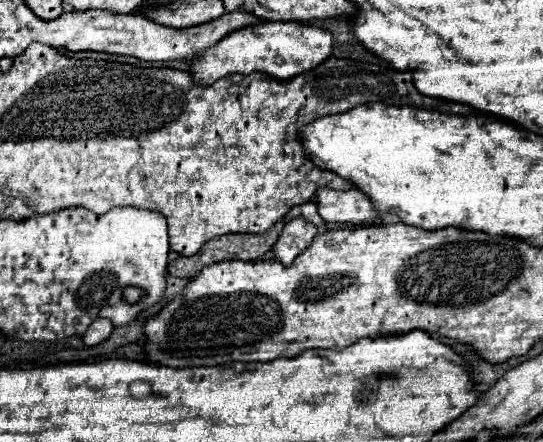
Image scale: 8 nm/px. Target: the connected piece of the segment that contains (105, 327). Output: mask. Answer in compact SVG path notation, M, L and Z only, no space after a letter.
M95 319L95 321L91 323L91 327L87 329L87 333L83 335L83 341L85 341L85 345L89 345L89 347L91 347L91 345L99 345L101 341L109 339L111 333L113 333L113 325L111 325L111 321Z

